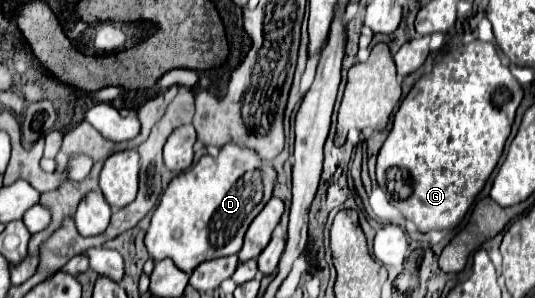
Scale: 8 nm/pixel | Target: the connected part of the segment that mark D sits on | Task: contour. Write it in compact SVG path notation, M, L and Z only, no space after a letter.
M225 144L213 158L205 154L187 172L175 176L153 212L145 246L153 260L171 258L191 275L201 262L237 254L253 218L263 210L261 162L253 150Z

